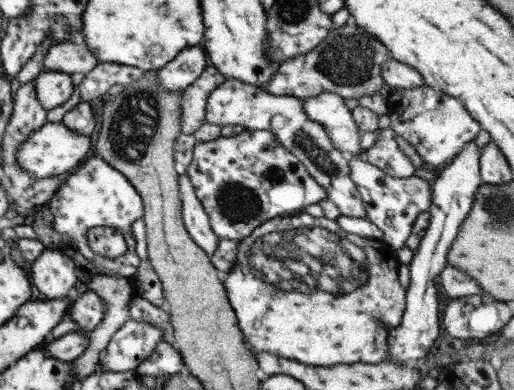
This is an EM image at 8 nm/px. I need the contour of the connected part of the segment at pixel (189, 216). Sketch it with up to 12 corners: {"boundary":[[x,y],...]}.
{"boundary":[[186,174],[177,178],[185,231],[208,256],[217,248]]}

